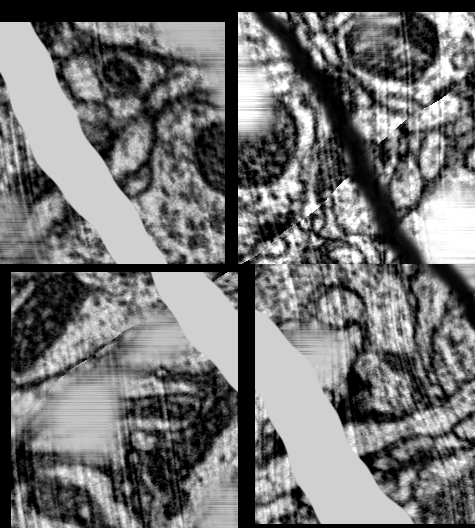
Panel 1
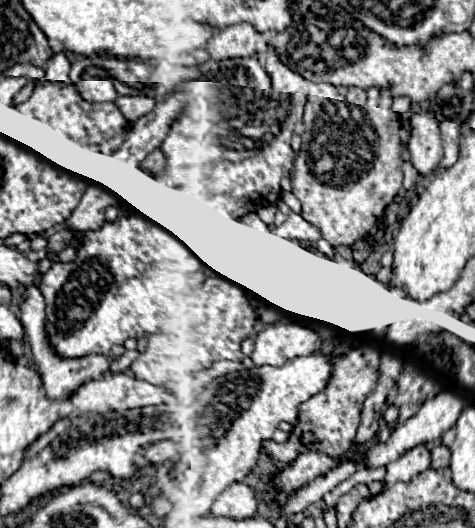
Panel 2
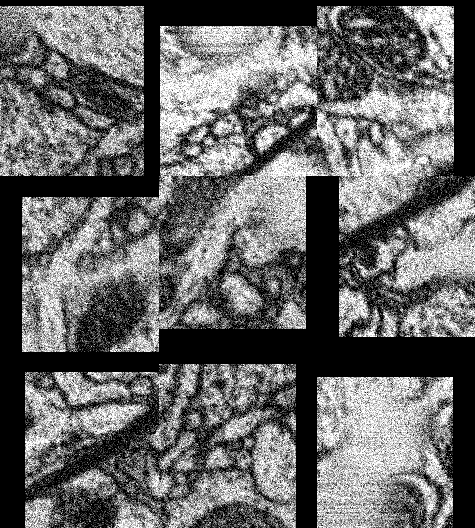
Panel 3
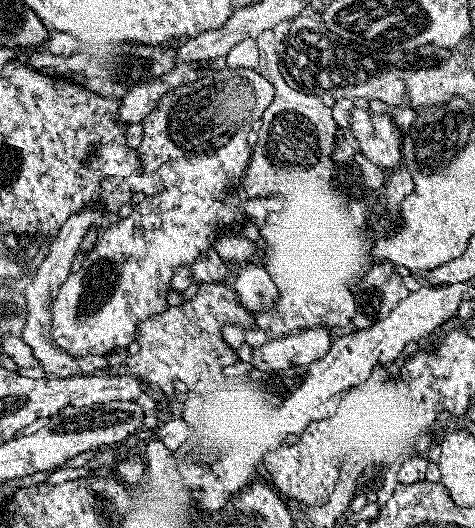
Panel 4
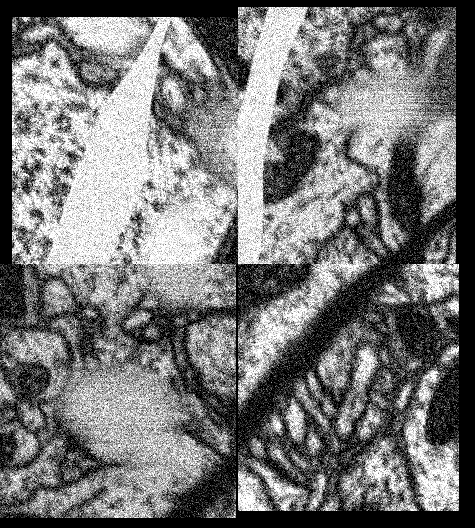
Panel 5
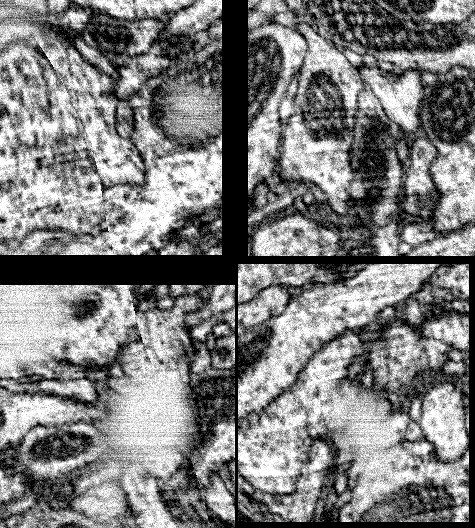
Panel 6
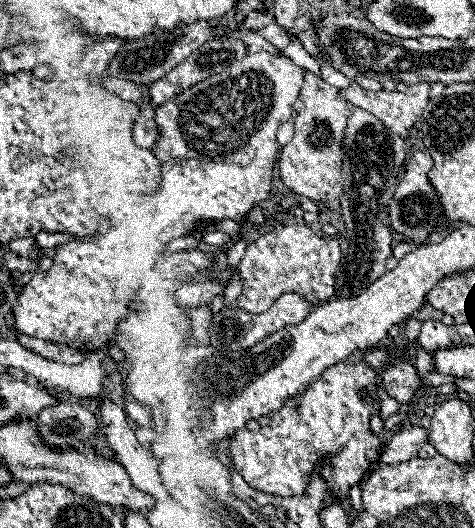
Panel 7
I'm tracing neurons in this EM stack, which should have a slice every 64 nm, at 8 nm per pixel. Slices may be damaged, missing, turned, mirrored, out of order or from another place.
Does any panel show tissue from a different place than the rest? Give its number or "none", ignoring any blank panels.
5

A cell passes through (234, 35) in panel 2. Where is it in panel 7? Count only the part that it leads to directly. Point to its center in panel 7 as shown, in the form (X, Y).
(274, 34)

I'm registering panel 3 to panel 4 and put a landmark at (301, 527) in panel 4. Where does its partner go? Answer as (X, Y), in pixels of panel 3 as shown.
(278, 303)

